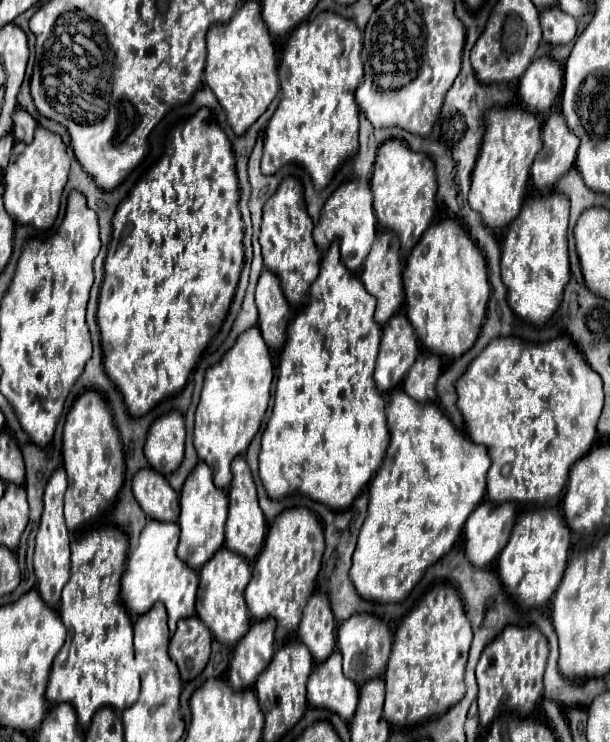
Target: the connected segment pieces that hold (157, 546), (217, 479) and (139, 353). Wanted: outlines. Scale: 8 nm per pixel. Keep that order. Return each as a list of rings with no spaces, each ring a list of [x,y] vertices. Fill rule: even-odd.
[[[148,521],[146,527],[140,533],[138,545],[130,551],[126,571],[120,581],[120,601],[130,617],[140,617],[148,613],[156,603],[162,603],[168,613],[168,629],[170,635],[176,631],[176,623],[186,617],[194,617],[196,609],[196,591],[200,577],[198,573],[188,567],[178,555],[178,523],[160,523],[160,521]]]
[[[252,327],[250,331],[240,335],[234,347],[222,357],[222,361],[206,371],[200,403],[196,409],[194,447],[198,451],[200,461],[206,461],[212,467],[214,483],[222,491],[226,491],[232,481],[232,459],[236,455],[246,453],[250,441],[260,429],[264,411],[270,401],[272,377],[274,369],[270,351],[258,327]]]
[[[200,109],[194,117],[170,131],[162,159],[118,205],[112,219],[114,233],[104,263],[96,317],[102,337],[104,369],[120,389],[132,417],[146,415],[162,399],[184,389],[202,351],[226,319],[238,283],[236,277],[240,277],[244,263],[244,223],[238,197],[230,141],[214,115],[208,109]]]

